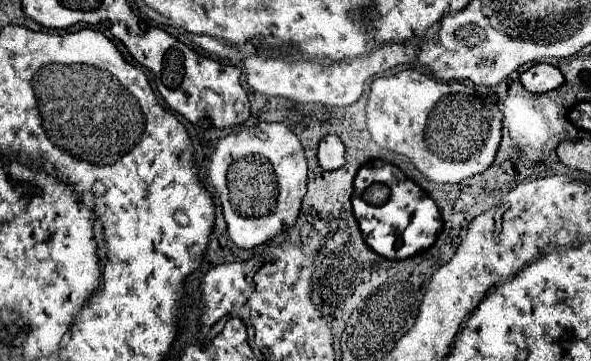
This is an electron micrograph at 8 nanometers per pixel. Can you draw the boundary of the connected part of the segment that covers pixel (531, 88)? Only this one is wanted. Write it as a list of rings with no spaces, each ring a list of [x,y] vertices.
[[[536,64],[530,70],[526,70],[520,76],[524,88],[532,94],[542,94],[542,92],[550,92],[556,90],[558,86],[562,86],[564,76],[556,66],[550,64]]]

